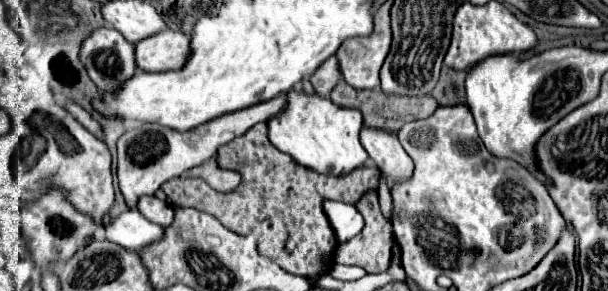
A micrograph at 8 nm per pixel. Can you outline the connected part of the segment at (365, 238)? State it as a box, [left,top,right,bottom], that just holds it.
[344,196,394,272]

